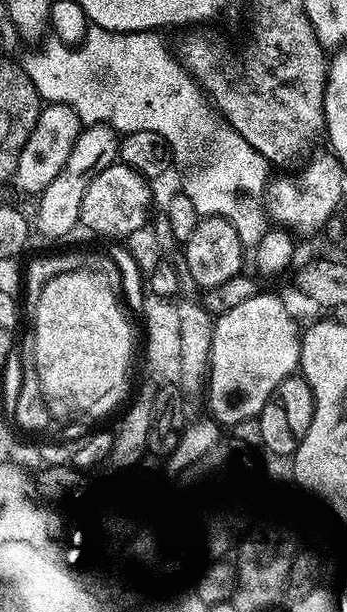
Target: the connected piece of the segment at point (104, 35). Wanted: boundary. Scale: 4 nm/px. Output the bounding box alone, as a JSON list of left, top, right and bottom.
[23,25,271,248]

